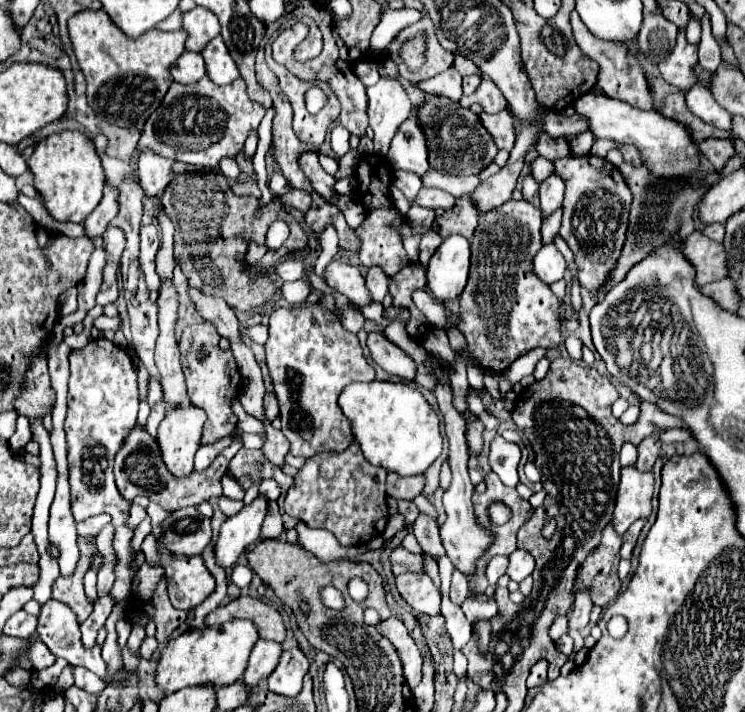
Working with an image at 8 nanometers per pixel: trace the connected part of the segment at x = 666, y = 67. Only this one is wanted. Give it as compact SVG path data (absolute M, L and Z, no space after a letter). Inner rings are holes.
M680 31L672 53L668 55L668 59L658 63L658 69L670 85L674 85L682 91L688 91L696 81L696 77L694 77L696 63L698 63L698 47L690 45L684 37L684 31Z

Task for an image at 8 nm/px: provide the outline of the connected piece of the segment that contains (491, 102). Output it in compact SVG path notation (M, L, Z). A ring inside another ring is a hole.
M484 79L472 95L462 97L459 102L460 106L466 109L469 109L474 103L480 105L486 113L498 113L498 111L506 109L506 105L508 105L504 95L500 95L500 89L490 79Z

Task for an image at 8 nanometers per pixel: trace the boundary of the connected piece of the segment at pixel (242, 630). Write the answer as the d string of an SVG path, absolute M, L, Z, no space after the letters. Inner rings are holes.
M234 619L218 627L204 627L202 631L186 631L180 637L172 637L160 651L156 685L166 695L170 695L172 691L180 691L184 687L222 687L236 683L238 679L242 679L250 649L258 641L258 631L252 625L252 621Z

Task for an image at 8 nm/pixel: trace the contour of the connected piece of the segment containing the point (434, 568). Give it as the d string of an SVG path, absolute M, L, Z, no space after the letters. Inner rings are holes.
M426 553L423 554L423 558L424 573L426 573L426 575L430 575L430 579L434 581L436 587L440 587L440 575L438 575L438 565L436 565L436 561Z

